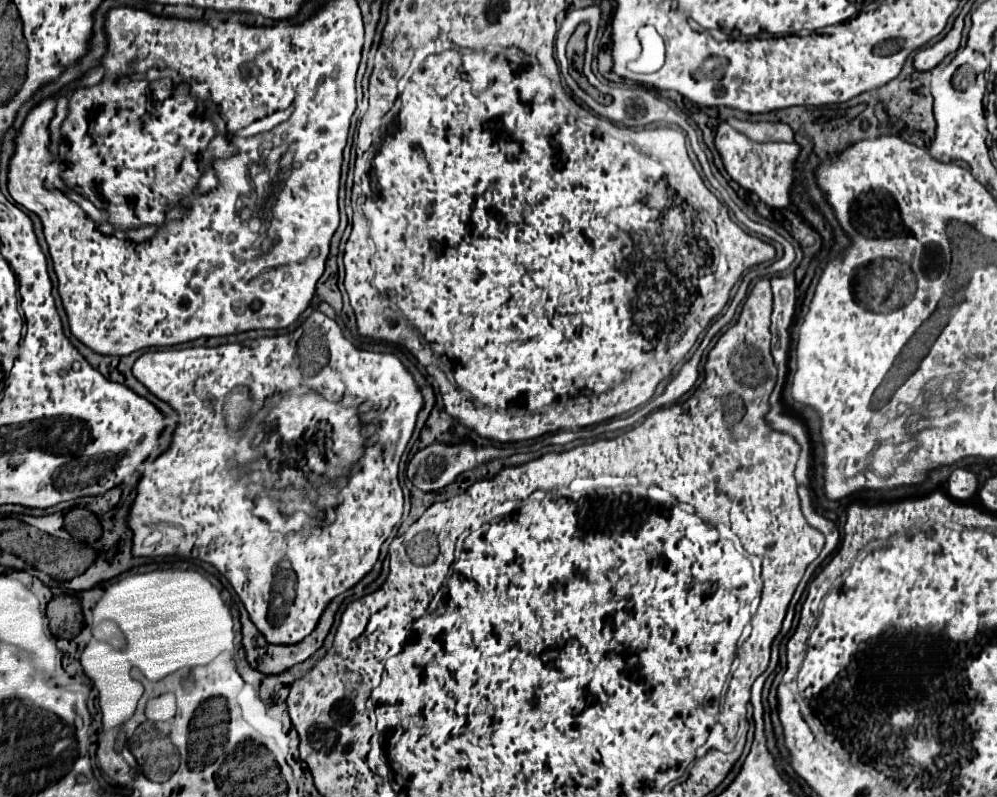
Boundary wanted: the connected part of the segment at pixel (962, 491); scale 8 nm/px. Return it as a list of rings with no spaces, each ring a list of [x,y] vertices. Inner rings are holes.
[[[955,469],[949,477],[949,485],[947,485],[947,491],[953,499],[957,501],[967,501],[975,495],[979,483],[975,479],[975,475],[967,469]]]

